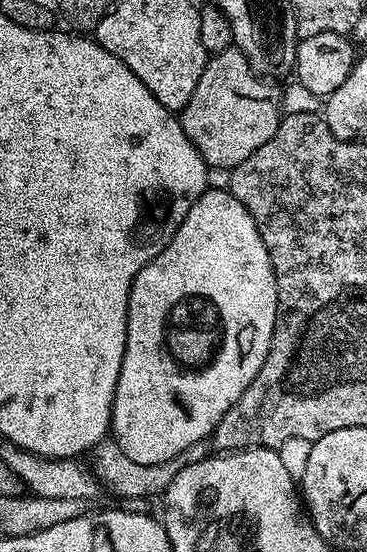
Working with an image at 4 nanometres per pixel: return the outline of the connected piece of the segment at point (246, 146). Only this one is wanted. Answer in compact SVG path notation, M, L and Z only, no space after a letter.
M236 48L212 55L206 61L191 100L179 111L183 132L195 144L206 167L231 171L275 136L283 117L281 94L268 85L272 86L253 73L249 59Z

